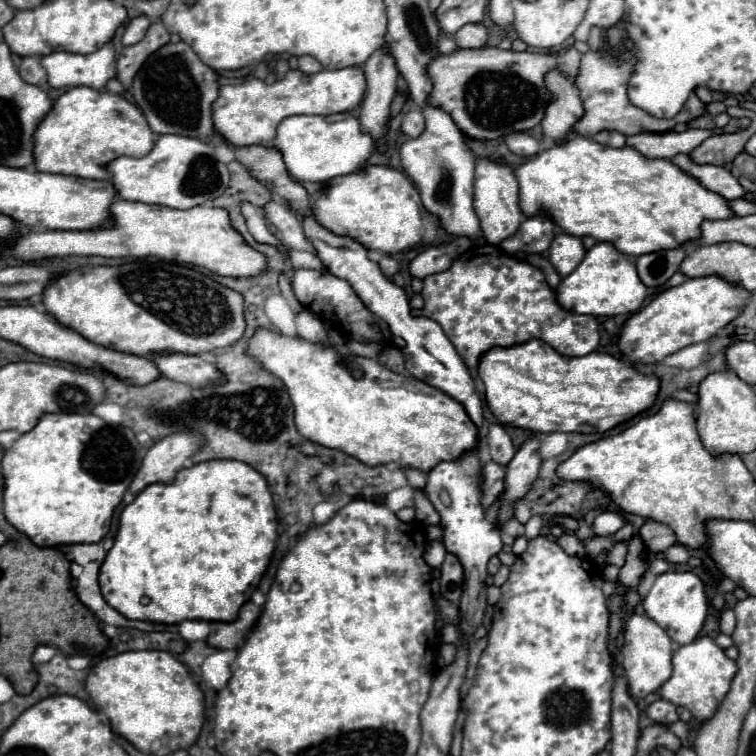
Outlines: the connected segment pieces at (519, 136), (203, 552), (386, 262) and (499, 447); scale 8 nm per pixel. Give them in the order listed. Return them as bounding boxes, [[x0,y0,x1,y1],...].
[[505,133,539,157],[99,459,277,625],[379,255,399,279],[487,423,515,465]]

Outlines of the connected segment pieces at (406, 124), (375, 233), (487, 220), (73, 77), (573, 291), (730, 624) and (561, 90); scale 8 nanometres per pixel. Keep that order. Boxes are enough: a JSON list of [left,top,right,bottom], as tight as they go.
[[401,111,425,137],[311,165,447,255],[475,159,525,245],[41,43,115,91],[555,243,647,317],[719,609,735,635],[541,69,583,141]]

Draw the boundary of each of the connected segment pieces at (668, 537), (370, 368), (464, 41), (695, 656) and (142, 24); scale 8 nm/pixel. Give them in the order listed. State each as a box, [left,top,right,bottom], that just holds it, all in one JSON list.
[[639,521,677,557],[245,327,477,473],[455,23,489,49],[659,635,737,721],[121,15,151,45]]

